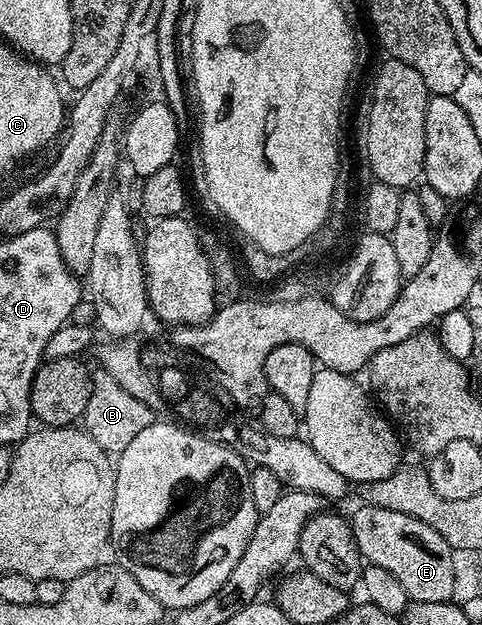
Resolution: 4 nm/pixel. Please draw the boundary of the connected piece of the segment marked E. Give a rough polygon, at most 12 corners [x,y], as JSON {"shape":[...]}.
{"shape":[[364,503],[349,523],[367,564],[414,602],[448,602],[454,548],[425,522]]}

